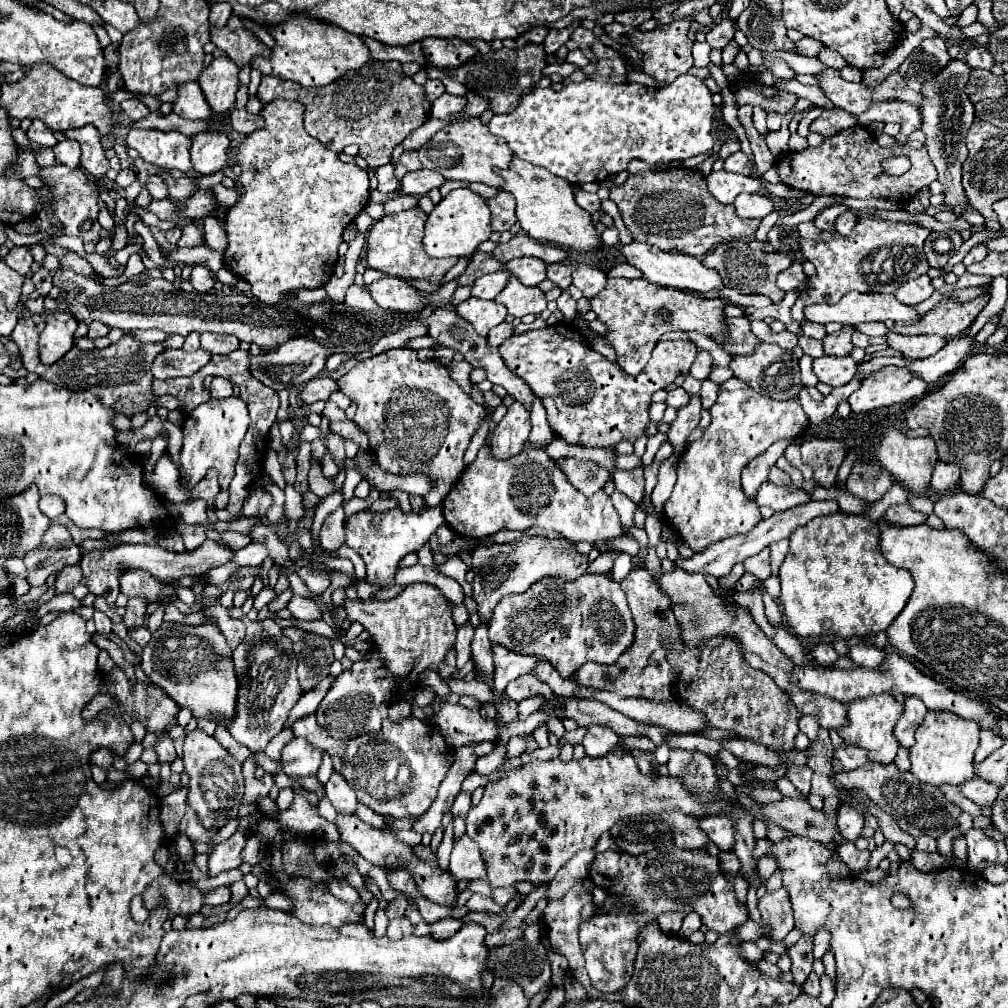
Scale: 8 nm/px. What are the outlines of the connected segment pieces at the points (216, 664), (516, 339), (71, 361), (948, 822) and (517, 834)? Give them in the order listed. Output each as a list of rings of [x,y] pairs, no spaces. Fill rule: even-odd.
[[[164,621],[152,633],[150,643],[142,649],[142,671],[146,677],[160,685],[180,707],[190,707],[196,717],[216,719],[224,715],[226,721],[234,715],[238,679],[232,665],[232,649],[226,645],[224,635],[212,625],[182,625]],[[156,647],[156,663],[154,663]]]
[[[570,325],[514,335],[506,339],[498,351],[510,371],[522,377],[544,401],[554,435],[568,445],[582,447],[614,447],[620,441],[634,443],[638,437],[644,437],[646,425],[650,423],[648,409],[652,395],[674,383],[680,373],[688,373],[696,359],[696,345],[692,341],[660,341],[652,351],[650,363],[640,375],[632,377],[596,353],[580,331]]]
[[[22,305],[22,315],[18,317],[18,323],[10,335],[14,339],[14,343],[18,345],[20,353],[22,353],[22,363],[28,371],[36,373],[38,377],[56,383],[60,387],[68,387],[68,389],[88,389],[92,391],[104,405],[108,407],[116,407],[116,411],[132,417],[140,411],[146,411],[148,405],[152,401],[158,403],[158,407],[166,407],[166,409],[180,409],[182,403],[178,403],[178,399],[174,399],[172,395],[164,395],[164,397],[156,397],[152,393],[152,373],[150,373],[150,363],[152,359],[164,349],[162,343],[148,343],[142,345],[134,339],[130,339],[130,335],[124,335],[116,345],[110,345],[106,349],[94,349],[94,351],[80,351],[78,347],[72,347],[58,363],[54,365],[42,365],[38,359],[38,345],[36,345],[36,323],[32,321],[32,313]]]
[[[866,763],[864,767],[854,769],[854,771],[832,773],[828,779],[834,785],[858,787],[858,789],[866,791],[868,797],[880,809],[884,809],[888,815],[892,815],[894,819],[898,819],[900,829],[904,829],[906,833],[910,833],[916,839],[922,837],[922,835],[930,835],[934,839],[940,837],[946,829],[950,829],[956,823],[958,813],[960,813],[960,807],[956,807],[954,803],[946,801],[946,797],[940,793],[938,787],[934,787],[930,783],[922,783],[910,771],[900,771],[894,763],[890,763],[890,765]]]
[[[616,747],[610,751],[610,755],[582,761],[572,759],[570,763],[564,763],[560,759],[552,761],[532,761],[518,769],[508,771],[502,779],[496,779],[484,787],[482,801],[472,807],[472,811],[466,817],[466,835],[474,839],[480,847],[482,857],[490,863],[490,885],[492,887],[506,887],[516,881],[552,881],[558,869],[580,849],[594,847],[598,837],[610,827],[624,819],[634,815],[650,815],[658,811],[682,811],[692,817],[708,817],[708,815],[726,815],[730,807],[726,803],[698,803],[698,795],[690,795],[678,779],[672,775],[650,779],[640,773],[638,763],[632,753],[626,753],[622,747]]]

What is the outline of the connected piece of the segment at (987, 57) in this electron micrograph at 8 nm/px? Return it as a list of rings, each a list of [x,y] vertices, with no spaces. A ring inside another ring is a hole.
[[[970,47],[966,51],[966,63],[974,69],[990,69],[994,65],[994,59],[992,55],[984,49],[984,47]]]

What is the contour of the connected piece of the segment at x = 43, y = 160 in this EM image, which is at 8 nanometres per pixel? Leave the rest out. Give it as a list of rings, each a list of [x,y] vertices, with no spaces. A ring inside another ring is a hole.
[[[31,141],[32,148],[36,149],[35,157],[37,163],[42,167],[58,165],[59,162],[54,158],[54,153],[51,147],[42,147],[38,143]]]

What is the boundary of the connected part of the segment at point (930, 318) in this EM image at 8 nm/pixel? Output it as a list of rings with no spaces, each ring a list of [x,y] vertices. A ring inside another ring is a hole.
[[[990,283],[984,287],[986,295],[980,295],[978,299],[966,303],[944,299],[914,325],[896,325],[892,331],[902,335],[940,335],[944,339],[958,337],[962,331],[966,331],[972,325],[978,313],[986,307],[990,299]]]

